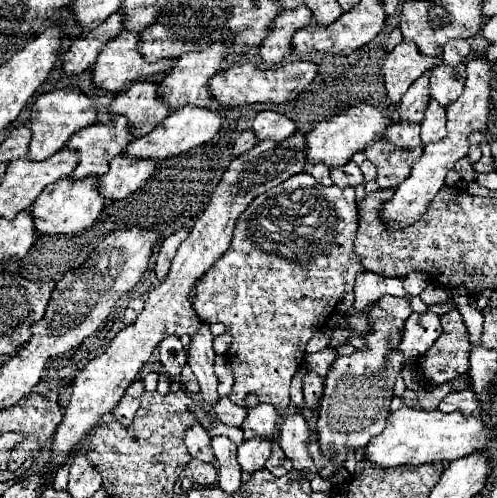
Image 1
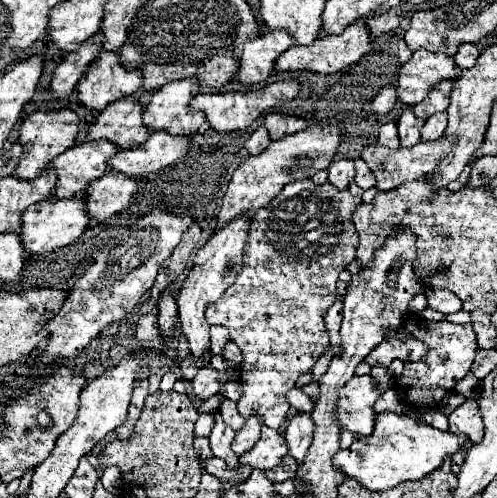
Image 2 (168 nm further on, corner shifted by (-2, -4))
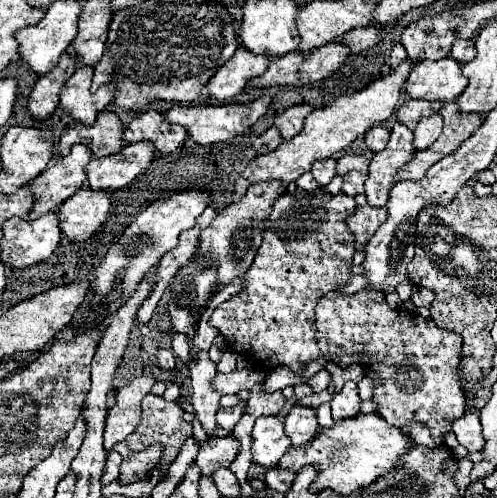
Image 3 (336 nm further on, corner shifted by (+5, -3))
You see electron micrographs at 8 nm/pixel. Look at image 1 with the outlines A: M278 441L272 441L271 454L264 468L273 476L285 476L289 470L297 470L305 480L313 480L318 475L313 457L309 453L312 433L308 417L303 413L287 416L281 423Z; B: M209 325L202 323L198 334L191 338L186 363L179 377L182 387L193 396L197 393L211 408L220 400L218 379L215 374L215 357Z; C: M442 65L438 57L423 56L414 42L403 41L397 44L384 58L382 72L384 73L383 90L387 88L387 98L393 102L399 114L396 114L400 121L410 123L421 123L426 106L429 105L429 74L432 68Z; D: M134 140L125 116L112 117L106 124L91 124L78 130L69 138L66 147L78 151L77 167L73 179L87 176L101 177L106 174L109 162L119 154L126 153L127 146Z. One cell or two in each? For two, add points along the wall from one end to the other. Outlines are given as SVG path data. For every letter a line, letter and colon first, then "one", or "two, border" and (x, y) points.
A: two, border (279, 440), (278, 445), (291, 462), (293, 468)
B: two, border (185, 363), (192, 370), (197, 380), (199, 393)
C: two, border (429, 71), (422, 74), (403, 93), (396, 107)
D: one

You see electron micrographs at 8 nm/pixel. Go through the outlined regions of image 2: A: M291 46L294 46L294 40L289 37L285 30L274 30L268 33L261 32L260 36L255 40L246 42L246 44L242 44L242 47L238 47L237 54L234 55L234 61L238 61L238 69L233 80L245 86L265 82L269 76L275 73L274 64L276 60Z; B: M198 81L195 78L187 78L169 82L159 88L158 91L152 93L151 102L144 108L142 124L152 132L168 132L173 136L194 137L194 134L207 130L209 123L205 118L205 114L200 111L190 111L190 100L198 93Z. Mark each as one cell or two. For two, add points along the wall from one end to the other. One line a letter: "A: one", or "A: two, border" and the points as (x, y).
A: one
B: one

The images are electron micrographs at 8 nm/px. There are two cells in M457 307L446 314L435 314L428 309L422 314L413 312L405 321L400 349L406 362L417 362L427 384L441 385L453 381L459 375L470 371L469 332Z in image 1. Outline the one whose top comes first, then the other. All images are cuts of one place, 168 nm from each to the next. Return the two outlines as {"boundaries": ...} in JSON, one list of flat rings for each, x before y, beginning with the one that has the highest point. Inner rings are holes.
{"boundaries":[[[457,307,441,315,440,322,441,334,433,346,417,361,417,365,422,371,422,377,426,379,427,384,432,385,449,383,459,375,468,375,468,371,470,371,470,336]],[[428,309,422,314,413,312,405,321,400,349,406,362,417,362,433,346,441,334,441,315]]]}

